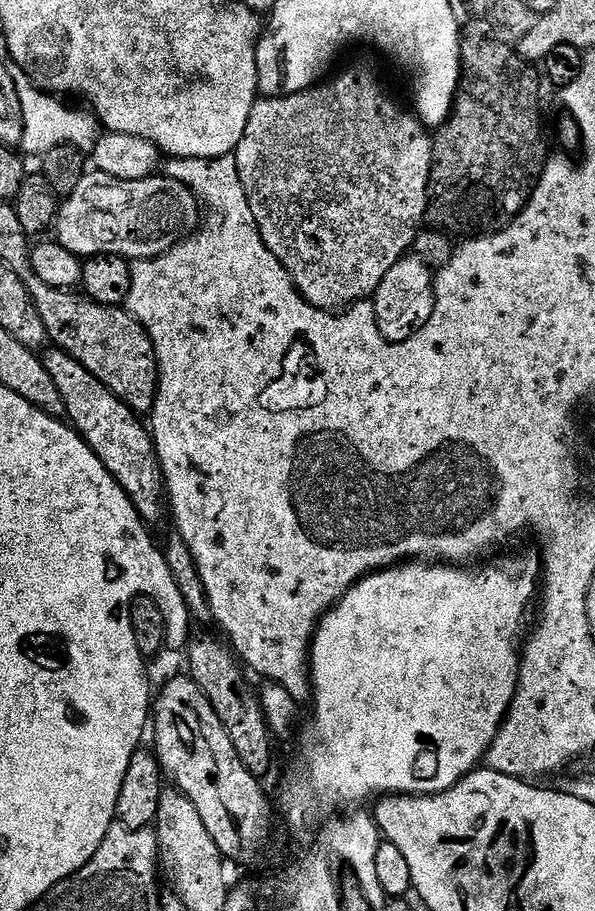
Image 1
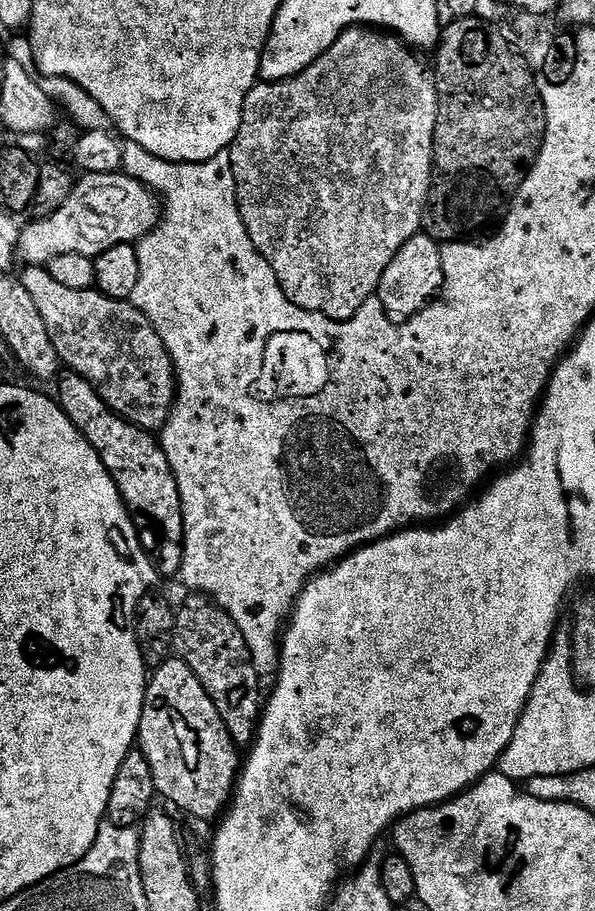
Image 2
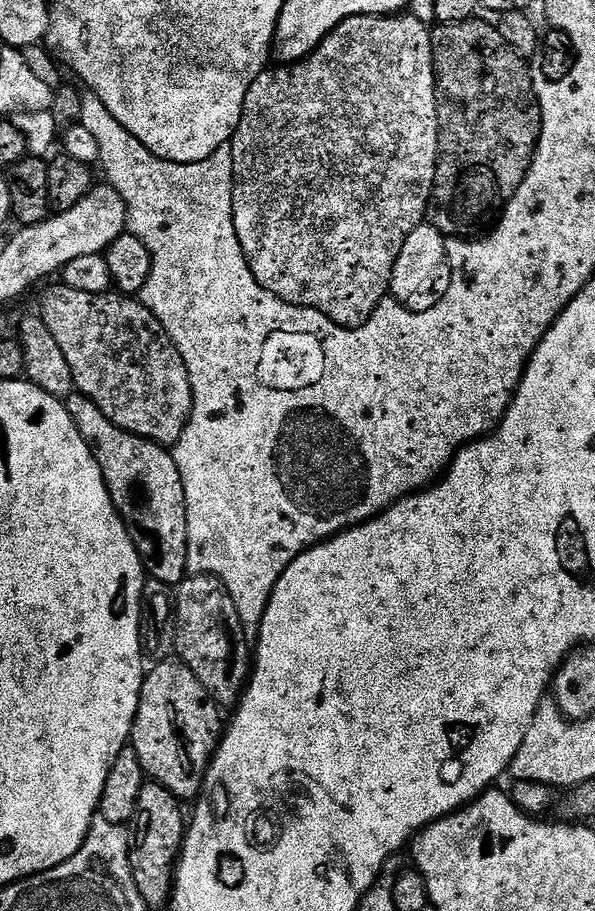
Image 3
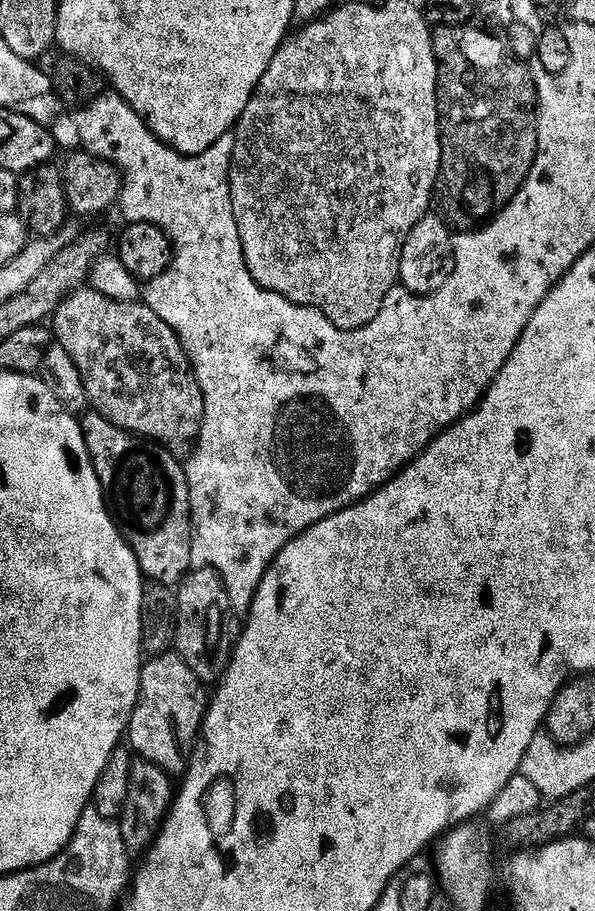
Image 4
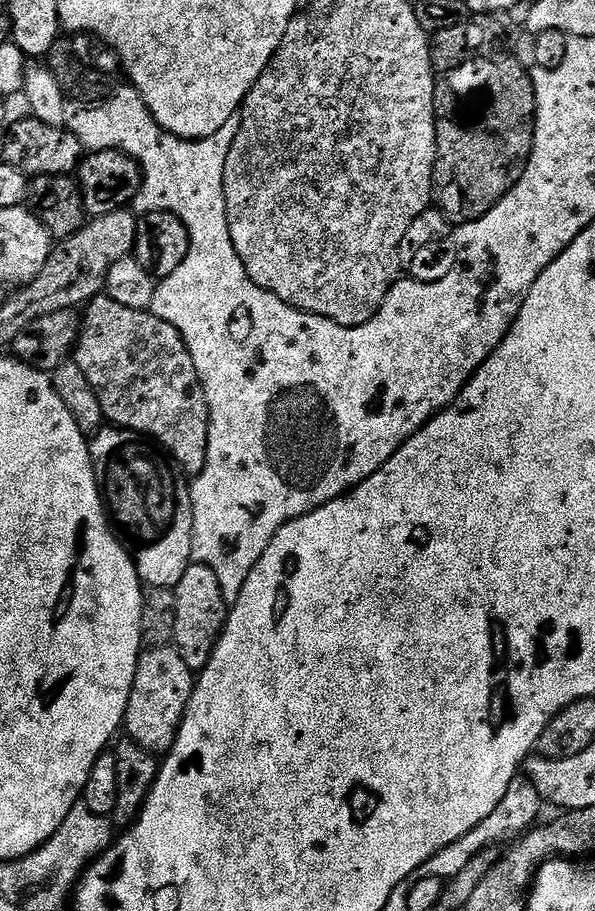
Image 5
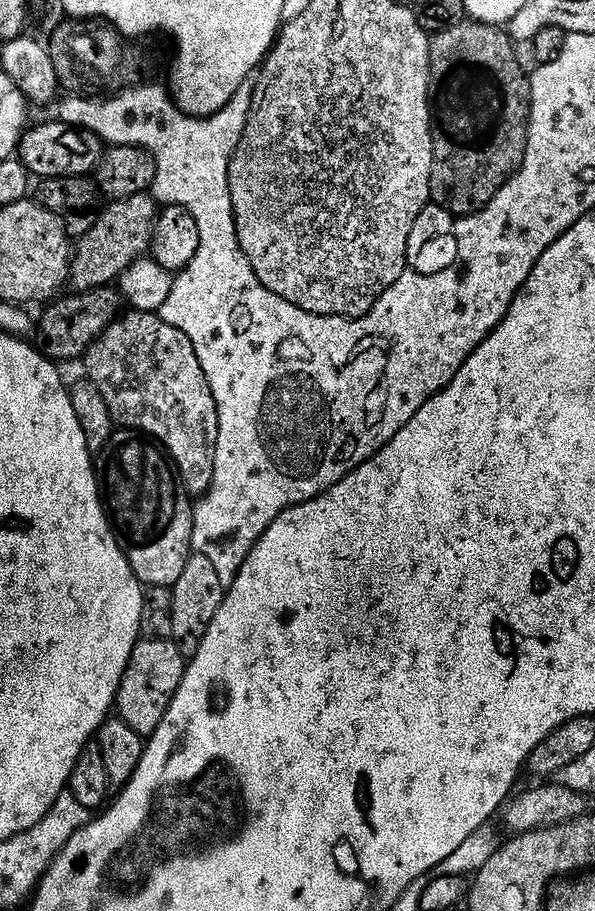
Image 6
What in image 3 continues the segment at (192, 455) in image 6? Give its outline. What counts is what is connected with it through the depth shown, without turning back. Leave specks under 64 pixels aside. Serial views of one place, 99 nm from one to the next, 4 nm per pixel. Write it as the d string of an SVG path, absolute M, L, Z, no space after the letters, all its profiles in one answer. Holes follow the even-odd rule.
M62 282L52 283L56 284L50 285L40 296L38 315L50 334L54 334L66 362L70 362L76 392L90 398L114 426L155 444L175 446L192 413L192 387L186 362L182 362L182 354L178 354L178 346L174 346L170 334L166 334L162 322L158 322L139 299L111 291L85 294L82 290L70 290L70 286Z

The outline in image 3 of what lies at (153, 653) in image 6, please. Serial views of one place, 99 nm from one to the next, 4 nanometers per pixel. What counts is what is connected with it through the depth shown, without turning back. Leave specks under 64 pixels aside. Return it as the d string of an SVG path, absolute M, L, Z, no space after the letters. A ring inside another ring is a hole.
M169 658L159 661L156 668L144 677L142 694L138 702L138 714L134 718L130 747L138 754L145 773L155 783L166 786L182 802L195 801L200 795L200 787L204 784L204 775L212 756L216 753L222 735L221 709L198 678L180 663L179 659Z

